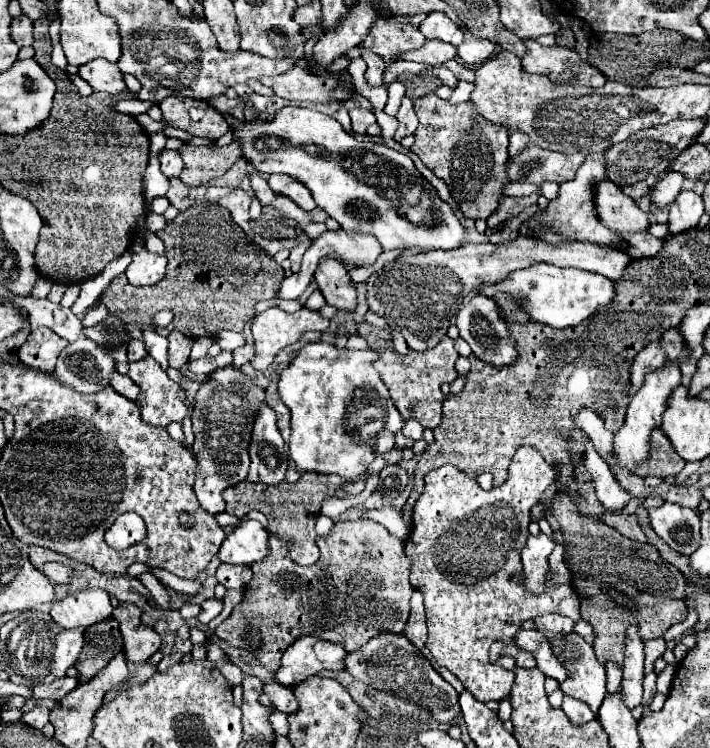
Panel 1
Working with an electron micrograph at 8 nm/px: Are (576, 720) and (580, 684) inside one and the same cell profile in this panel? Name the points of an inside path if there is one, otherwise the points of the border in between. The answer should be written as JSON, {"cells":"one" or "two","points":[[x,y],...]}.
{"cells":"two","points":[[565,695],[570,696],[571,698],[576,698],[581,702],[584,702],[594,713],[596,713]]}

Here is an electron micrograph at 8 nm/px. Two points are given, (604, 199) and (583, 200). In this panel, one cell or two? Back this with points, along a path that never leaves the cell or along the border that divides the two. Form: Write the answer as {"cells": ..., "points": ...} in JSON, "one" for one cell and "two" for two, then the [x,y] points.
{"cells":"two","points":[[607,179],[596,181],[593,202],[597,218],[601,221],[601,224],[618,233]]}

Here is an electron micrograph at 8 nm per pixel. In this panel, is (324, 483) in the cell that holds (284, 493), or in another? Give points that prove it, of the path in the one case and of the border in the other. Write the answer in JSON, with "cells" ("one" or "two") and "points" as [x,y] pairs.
{"cells":"one","points":[[305,487]]}

